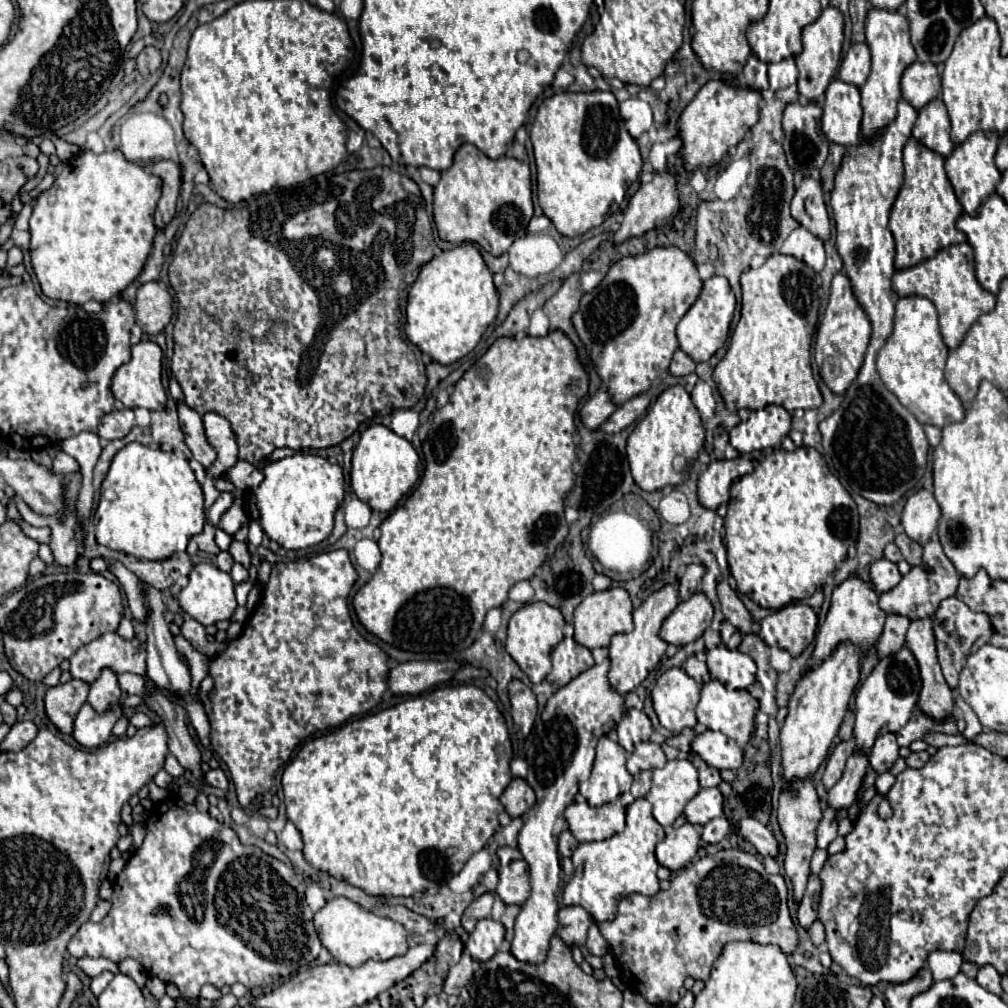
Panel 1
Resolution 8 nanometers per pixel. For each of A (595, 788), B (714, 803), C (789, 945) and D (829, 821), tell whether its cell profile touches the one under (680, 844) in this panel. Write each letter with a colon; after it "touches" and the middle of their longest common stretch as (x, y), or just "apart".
A: apart
B: touches (693, 824)
C: touches (682, 868)
D: apart

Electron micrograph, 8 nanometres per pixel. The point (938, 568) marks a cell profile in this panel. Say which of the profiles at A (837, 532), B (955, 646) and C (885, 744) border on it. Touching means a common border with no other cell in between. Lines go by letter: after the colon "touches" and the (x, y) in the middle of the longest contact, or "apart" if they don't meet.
A: apart
B: touches (940, 603)
C: apart

